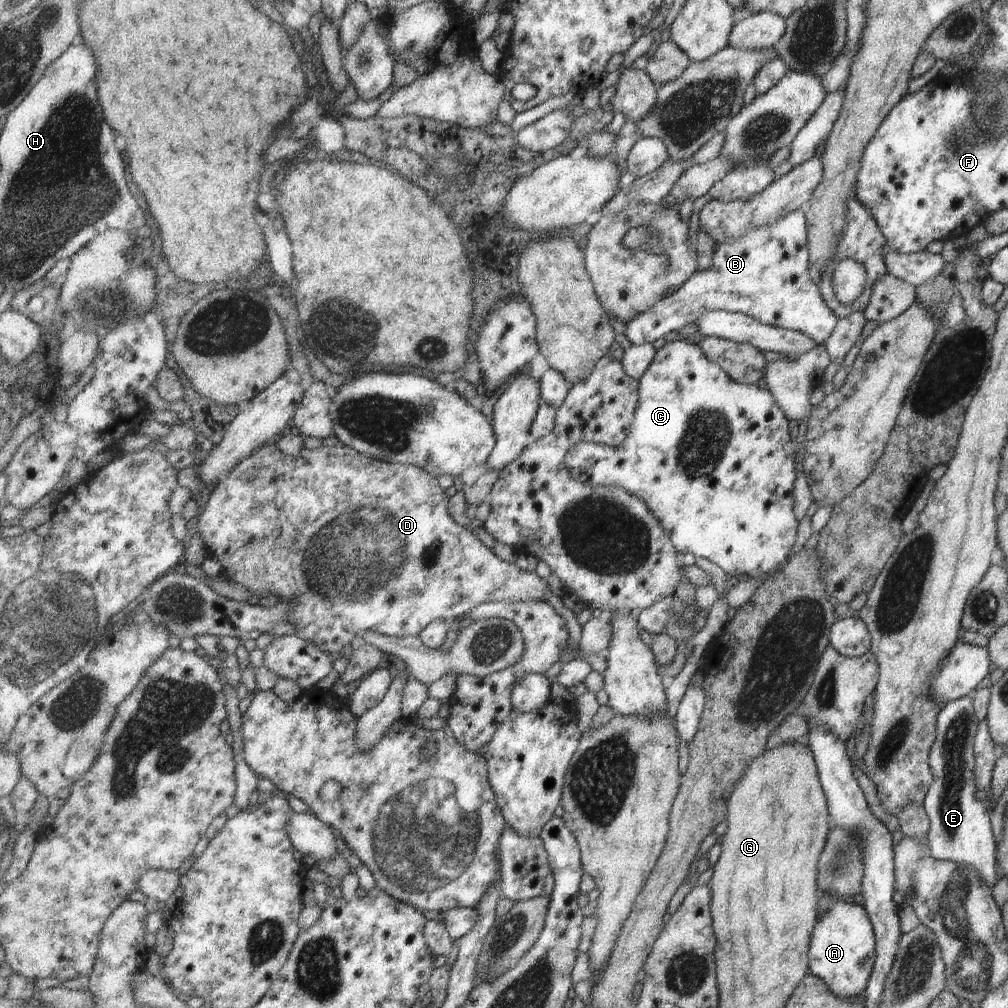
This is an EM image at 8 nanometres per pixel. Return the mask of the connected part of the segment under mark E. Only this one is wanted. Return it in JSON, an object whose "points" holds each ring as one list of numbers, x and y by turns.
{"points":[[969,697,958,698,940,707,935,718,935,740,929,748,927,766,931,770,931,784,927,786,923,808,929,825,926,833,931,858,949,860,971,868,985,888,997,882,995,870,995,842,989,825,989,812,983,801,975,798,975,756,972,744,978,723]]}

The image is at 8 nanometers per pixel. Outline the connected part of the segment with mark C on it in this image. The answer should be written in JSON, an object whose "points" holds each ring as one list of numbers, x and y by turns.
{"points":[[685,339,669,341,661,347,656,354,653,364,643,374,640,381,640,397,638,411,635,413,629,438,619,448,611,448,605,444,595,442,581,442,575,448,571,448,567,454,567,468,571,470,571,476,575,480,581,480,583,484,595,484,595,486,607,486,607,488,623,488,631,492,633,496,639,496,639,500,645,500,651,512,662,521,663,528,670,534,671,540,678,551,686,555,693,553,697,558,705,558,719,566,727,578,747,576,751,580,761,578,763,574,773,572,779,564,784,564,789,552,795,544,795,533,798,522,793,516,792,492,794,488,795,473,793,470,794,447,789,439,788,420,783,416,781,409,775,404,771,393,757,385,741,384,736,382,723,372,718,364,706,359,702,348]]}

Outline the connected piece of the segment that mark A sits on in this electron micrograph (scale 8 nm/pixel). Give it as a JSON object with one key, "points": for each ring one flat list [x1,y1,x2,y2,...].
{"points":[[836,900,816,918,809,935,808,972,823,980,827,990,839,1000,860,998,874,962,874,936,863,907,856,902]]}

